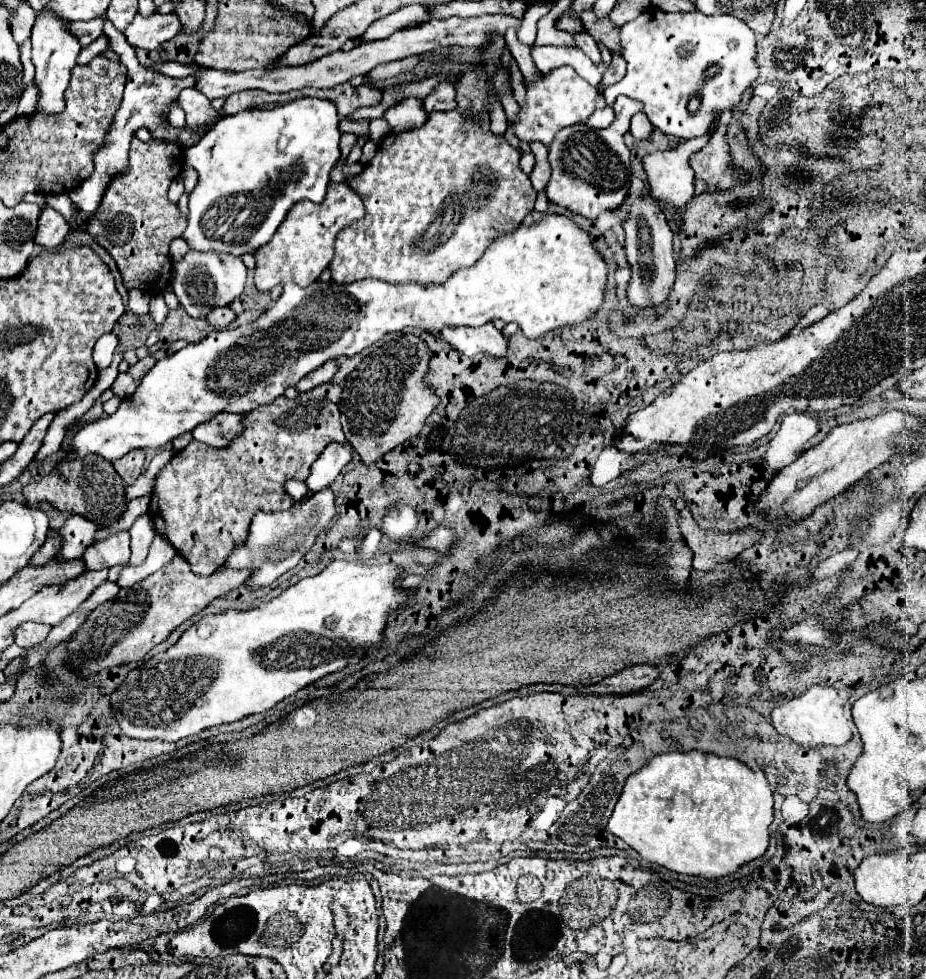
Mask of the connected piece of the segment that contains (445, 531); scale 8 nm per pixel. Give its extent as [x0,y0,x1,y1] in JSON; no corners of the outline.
[419,528,455,552]

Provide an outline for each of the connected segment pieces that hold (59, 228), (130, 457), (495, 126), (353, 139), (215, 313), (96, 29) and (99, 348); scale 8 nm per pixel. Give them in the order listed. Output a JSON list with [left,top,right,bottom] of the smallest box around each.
[[35,208,71,248],[113,450,145,484],[489,98,507,134],[341,134,357,160],[207,306,235,328],[69,18,105,46],[93,334,117,370]]

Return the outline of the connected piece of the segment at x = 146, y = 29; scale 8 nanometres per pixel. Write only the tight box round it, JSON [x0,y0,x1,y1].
[125,12,183,50]

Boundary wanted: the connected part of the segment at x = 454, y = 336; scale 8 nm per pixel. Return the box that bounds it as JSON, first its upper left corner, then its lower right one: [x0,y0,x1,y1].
[439,322,507,356]

